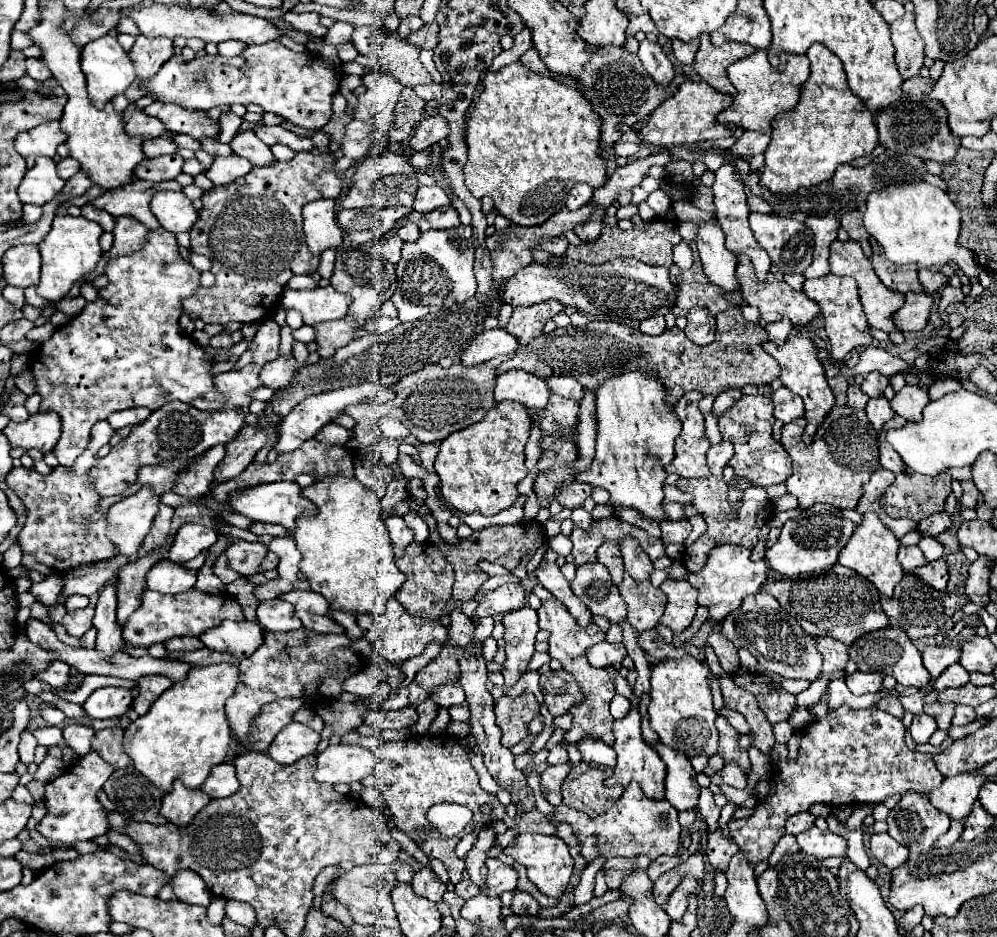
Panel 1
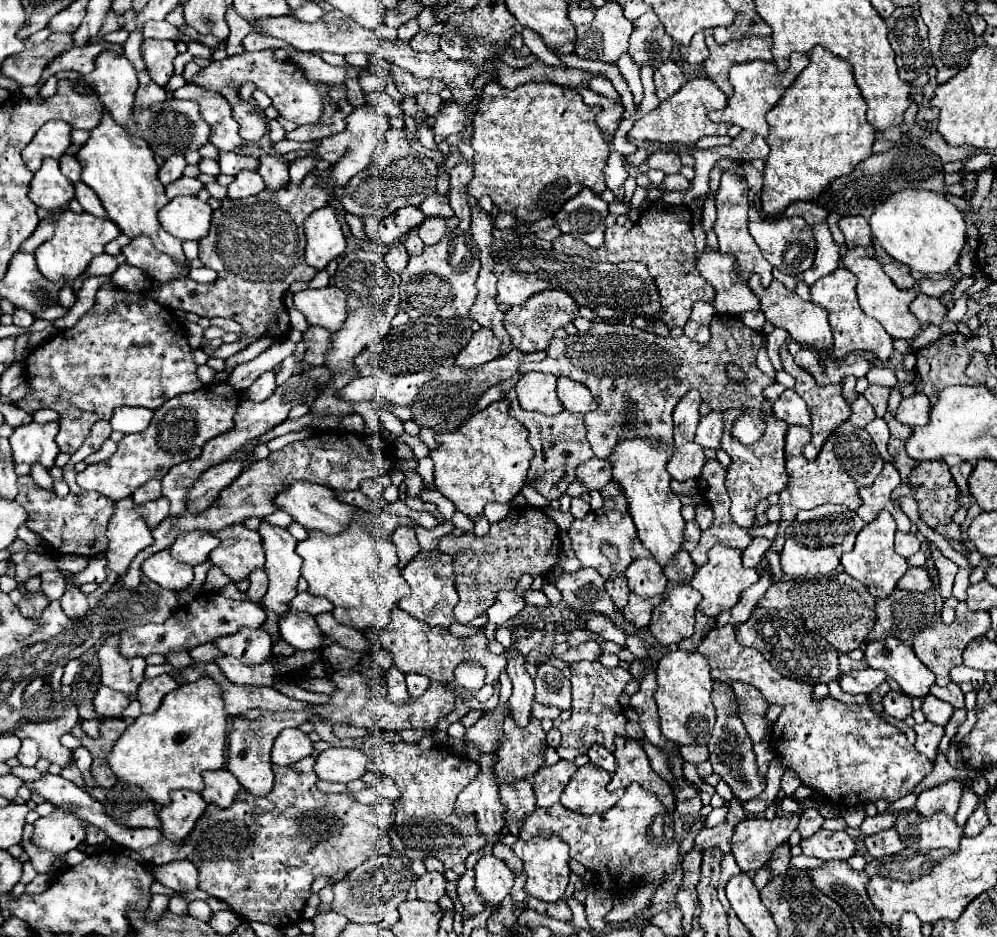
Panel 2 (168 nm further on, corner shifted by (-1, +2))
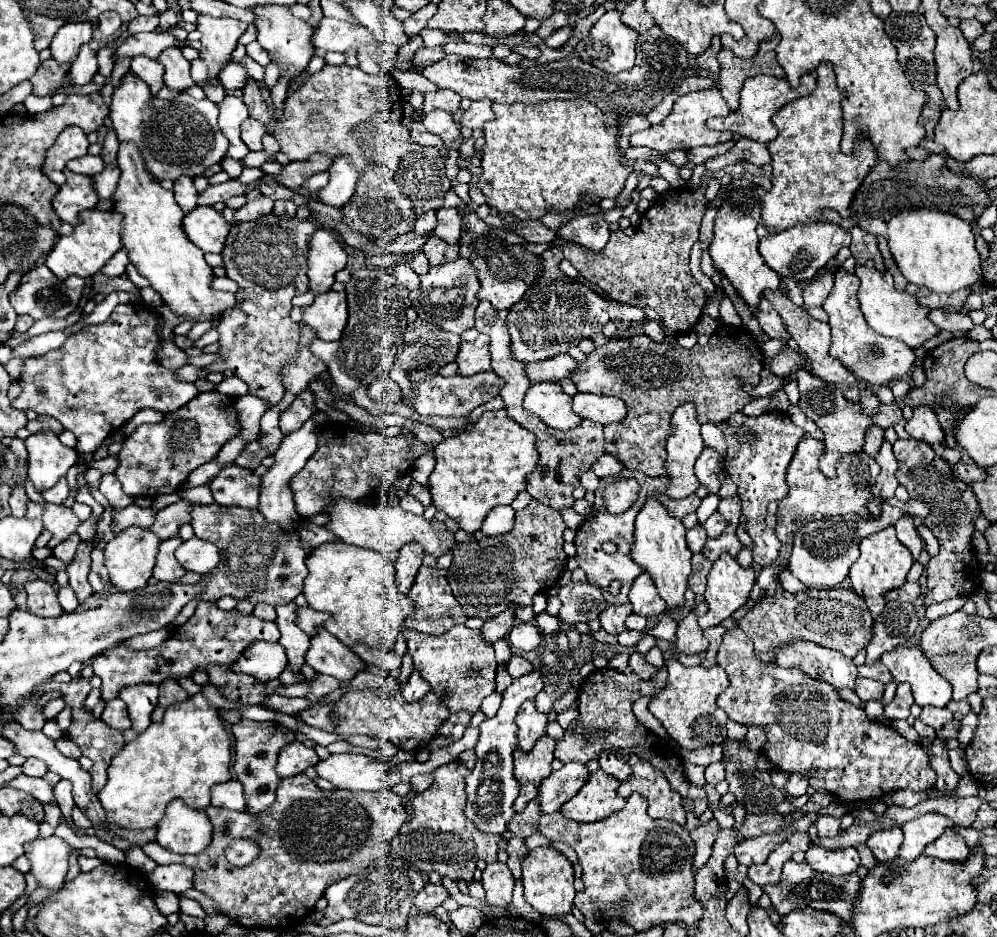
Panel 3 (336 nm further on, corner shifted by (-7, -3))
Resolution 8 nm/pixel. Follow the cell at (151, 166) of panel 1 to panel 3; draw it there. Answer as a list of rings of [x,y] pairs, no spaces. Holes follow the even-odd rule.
[[[181,176],[181,180],[175,180],[175,202],[181,206],[183,212],[191,212],[197,206],[197,190],[193,186],[193,180],[187,176]]]

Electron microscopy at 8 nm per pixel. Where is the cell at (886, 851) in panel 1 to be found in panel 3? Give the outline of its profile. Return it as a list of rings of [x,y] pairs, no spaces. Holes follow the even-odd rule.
[[[885,828],[885,830],[875,830],[869,838],[867,838],[867,846],[871,848],[871,852],[875,854],[875,858],[879,862],[889,862],[897,856],[899,846],[901,846],[901,828]]]

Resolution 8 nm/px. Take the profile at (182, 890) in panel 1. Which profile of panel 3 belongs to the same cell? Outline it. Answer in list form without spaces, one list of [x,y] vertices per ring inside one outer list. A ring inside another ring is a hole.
[[[183,864],[157,866],[147,874],[147,880],[155,890],[169,890],[181,896],[185,890],[193,888],[193,870],[185,868]]]

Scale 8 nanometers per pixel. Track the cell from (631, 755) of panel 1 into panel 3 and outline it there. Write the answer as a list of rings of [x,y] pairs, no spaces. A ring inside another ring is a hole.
[[[637,760],[633,764],[633,776],[621,782],[617,790],[619,796],[631,796],[633,792],[639,792],[645,796],[651,818],[665,818],[681,826],[685,824],[681,794],[671,788],[665,774],[661,774],[659,770],[655,770],[651,764],[643,760]]]

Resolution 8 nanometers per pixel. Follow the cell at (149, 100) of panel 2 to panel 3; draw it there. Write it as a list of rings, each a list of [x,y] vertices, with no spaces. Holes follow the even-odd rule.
[[[135,56],[133,62],[131,62],[131,70],[141,76],[143,82],[147,82],[149,90],[155,94],[161,86],[163,86],[163,74],[165,74],[165,68],[159,60],[151,60],[147,56]]]

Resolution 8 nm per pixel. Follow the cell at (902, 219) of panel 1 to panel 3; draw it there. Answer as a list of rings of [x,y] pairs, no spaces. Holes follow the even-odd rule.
[[[937,210],[901,212],[889,220],[887,242],[889,242],[897,268],[911,284],[925,286],[931,292],[955,292],[961,288],[969,288],[981,280],[981,260],[979,260],[979,252],[975,248],[975,236],[971,232],[971,226],[953,214],[937,212]]]

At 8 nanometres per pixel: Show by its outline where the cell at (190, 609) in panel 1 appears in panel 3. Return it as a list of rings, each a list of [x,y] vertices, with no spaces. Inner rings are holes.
[[[199,602],[195,608],[195,614],[189,618],[187,624],[175,630],[171,638],[167,638],[163,644],[151,650],[131,652],[125,646],[111,648],[109,652],[97,656],[91,664],[93,672],[103,680],[103,700],[109,702],[119,696],[119,692],[125,686],[133,684],[161,684],[167,678],[181,678],[181,676],[193,676],[195,670],[205,670],[207,666],[223,666],[231,668],[239,656],[257,640],[263,642],[277,642],[279,630],[275,622],[257,620],[257,616],[249,614],[243,616],[237,610],[219,610],[215,602]]]

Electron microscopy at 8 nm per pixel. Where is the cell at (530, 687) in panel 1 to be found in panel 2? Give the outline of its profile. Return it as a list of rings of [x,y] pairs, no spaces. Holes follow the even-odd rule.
[[[393,609],[391,611],[391,623],[385,627],[385,629],[367,629],[365,631],[367,639],[375,645],[379,645],[381,649],[389,651],[391,657],[393,657],[393,665],[397,669],[401,669],[403,673],[419,673],[419,675],[427,675],[429,679],[433,681],[439,681],[439,683],[451,683],[455,681],[455,667],[459,663],[465,663],[469,659],[473,659],[471,655],[475,655],[475,659],[481,659],[481,665],[485,667],[487,671],[487,677],[485,677],[484,686],[477,690],[471,691],[461,687],[459,693],[455,693],[457,697],[461,697],[466,694],[471,694],[479,702],[486,702],[494,694],[493,681],[499,679],[501,671],[505,671],[507,667],[507,657],[505,653],[503,655],[491,655],[487,653],[487,637],[483,633],[477,633],[473,637],[465,637],[465,639],[457,639],[457,637],[451,637],[447,629],[443,627],[431,627],[419,619],[413,619],[411,615],[403,613],[401,609]]]

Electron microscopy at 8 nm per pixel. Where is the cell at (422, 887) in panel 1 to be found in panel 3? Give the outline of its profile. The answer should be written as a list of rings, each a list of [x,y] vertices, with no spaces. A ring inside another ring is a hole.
[[[425,884],[425,888],[417,894],[417,898],[413,900],[413,906],[421,912],[421,914],[431,914],[437,906],[443,904],[443,900],[449,896],[449,892],[443,886],[435,886],[435,884]]]

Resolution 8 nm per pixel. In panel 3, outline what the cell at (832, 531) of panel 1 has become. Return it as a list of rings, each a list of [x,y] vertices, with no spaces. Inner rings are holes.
[[[883,514],[879,518],[863,520],[859,516],[835,516],[831,520],[817,520],[809,522],[795,534],[793,552],[789,558],[789,570],[797,576],[805,586],[811,588],[833,588],[839,586],[847,574],[851,564],[859,558],[859,542],[861,538],[875,534],[887,528]]]

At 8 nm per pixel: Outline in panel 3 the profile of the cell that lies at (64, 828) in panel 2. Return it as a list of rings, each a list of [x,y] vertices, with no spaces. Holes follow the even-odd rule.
[[[57,836],[37,838],[25,846],[25,856],[29,858],[31,874],[35,876],[37,886],[59,890],[65,884],[71,850],[73,848]]]

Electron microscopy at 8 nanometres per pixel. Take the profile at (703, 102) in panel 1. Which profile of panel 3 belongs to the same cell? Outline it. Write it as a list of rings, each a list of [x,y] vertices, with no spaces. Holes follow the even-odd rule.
[[[717,88],[685,94],[679,100],[675,100],[671,114],[661,124],[651,126],[649,130],[643,130],[643,132],[635,132],[629,142],[631,142],[631,146],[647,146],[647,148],[657,150],[661,154],[671,152],[671,150],[691,150],[691,148],[697,148],[697,146],[715,146],[715,144],[721,144],[721,142],[727,140],[723,136],[725,132],[709,130],[705,126],[705,122],[711,116],[727,116],[729,112],[731,110],[729,110],[727,102],[723,100],[723,96]]]

